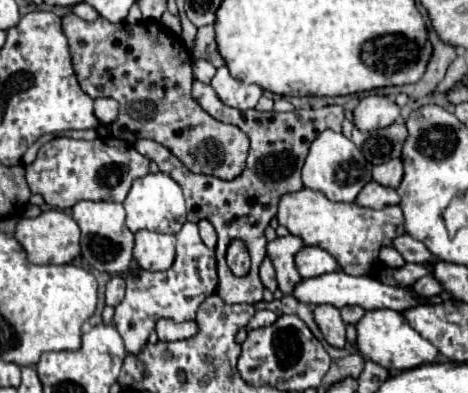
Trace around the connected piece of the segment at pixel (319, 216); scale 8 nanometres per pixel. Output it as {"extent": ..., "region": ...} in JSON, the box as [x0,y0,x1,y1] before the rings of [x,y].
{"extent":[278,188,406,276],"region":[[[304,188],[300,192],[284,194],[278,204],[278,222],[300,236],[306,244],[330,252],[340,264],[342,272],[352,276],[370,276],[378,266],[382,246],[392,246],[394,236],[406,234],[400,206],[386,206],[382,210],[362,208],[358,204],[334,204],[322,192]]]}

